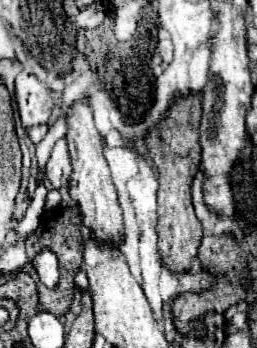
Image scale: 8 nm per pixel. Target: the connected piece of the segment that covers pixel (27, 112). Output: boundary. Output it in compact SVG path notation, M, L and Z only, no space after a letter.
M20 72L16 76L16 102L20 108L22 126L26 130L38 124L46 124L54 106L48 88L42 86L40 80L28 72Z

